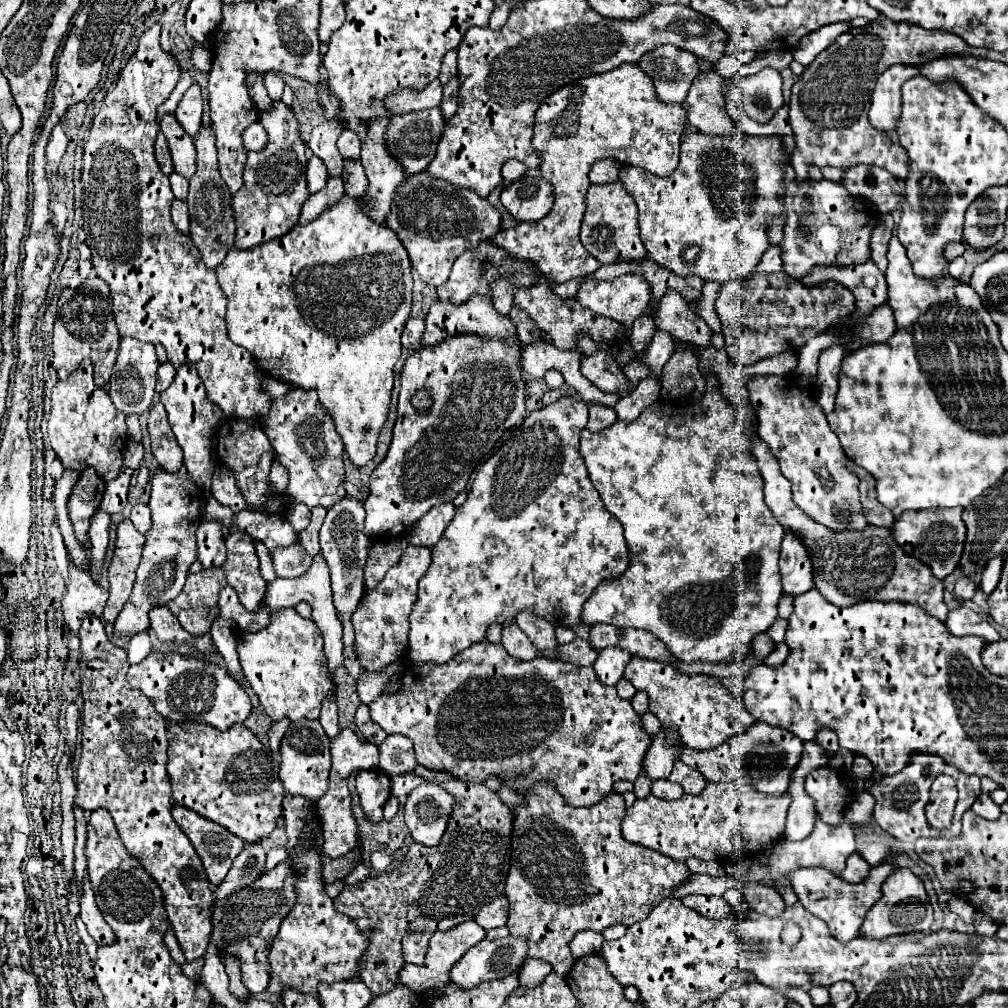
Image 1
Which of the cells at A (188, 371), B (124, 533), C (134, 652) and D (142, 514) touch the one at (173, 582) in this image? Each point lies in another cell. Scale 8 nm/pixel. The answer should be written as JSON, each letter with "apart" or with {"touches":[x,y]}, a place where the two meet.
{"A":{"touches":[192,481]},"B":{"touches":[134,580]},"C":{"touches":[139,633]},"D":{"touches":[150,518]}}

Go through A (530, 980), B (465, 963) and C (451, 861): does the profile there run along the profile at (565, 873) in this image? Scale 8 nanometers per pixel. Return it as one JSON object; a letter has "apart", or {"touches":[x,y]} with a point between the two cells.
{"A":{"touches":[542,961]},"B":{"touches":[524,943]},"C":{"touches":[510,849]}}

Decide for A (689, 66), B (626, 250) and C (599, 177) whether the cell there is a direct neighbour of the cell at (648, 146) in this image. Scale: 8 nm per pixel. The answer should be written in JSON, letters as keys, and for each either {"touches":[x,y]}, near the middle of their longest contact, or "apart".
{"A":{"touches":[654,87]},"B":{"touches":[580,228]},"C":{"touches":[600,160]}}

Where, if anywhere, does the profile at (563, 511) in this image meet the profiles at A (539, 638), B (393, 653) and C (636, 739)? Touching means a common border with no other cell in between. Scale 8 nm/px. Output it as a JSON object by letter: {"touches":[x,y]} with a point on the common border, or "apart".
{"A":{"touches":[536,615]},"B":{"touches":[415,602]},"C":{"touches":[450,658]}}

